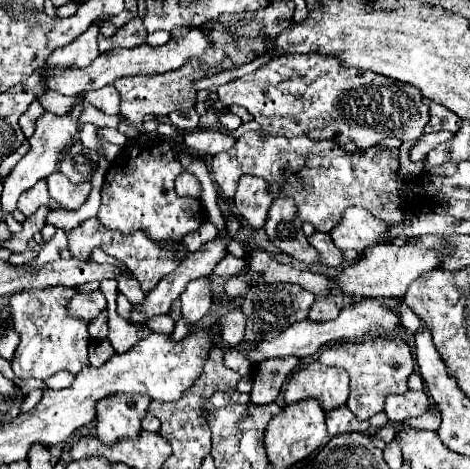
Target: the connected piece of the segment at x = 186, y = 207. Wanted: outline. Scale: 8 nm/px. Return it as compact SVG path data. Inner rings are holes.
M163 139L163 141L155 141L155 151L143 151L143 147L135 145L135 149L129 149L131 143L127 143L127 151L123 151L111 165L101 189L103 201L101 201L101 209L97 219L107 227L107 229L117 229L121 233L133 233L137 229L143 229L151 239L155 241L181 241L183 235L187 235L189 231L197 229L203 219L205 219L205 209L201 205L199 199L193 197L181 197L177 199L175 191L173 191L173 181L179 173L183 173L183 165L181 165L181 155L187 153L187 149L177 141L177 139Z

